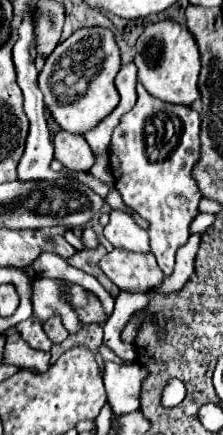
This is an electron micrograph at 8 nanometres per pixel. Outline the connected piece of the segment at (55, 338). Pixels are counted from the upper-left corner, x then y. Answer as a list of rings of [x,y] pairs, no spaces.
[[[51,318],[51,328],[43,328],[45,330],[45,334],[49,336],[49,340],[53,342],[53,344],[61,344],[69,334],[67,334],[67,330],[63,328],[63,324],[61,324],[61,320],[57,320],[57,318]]]

